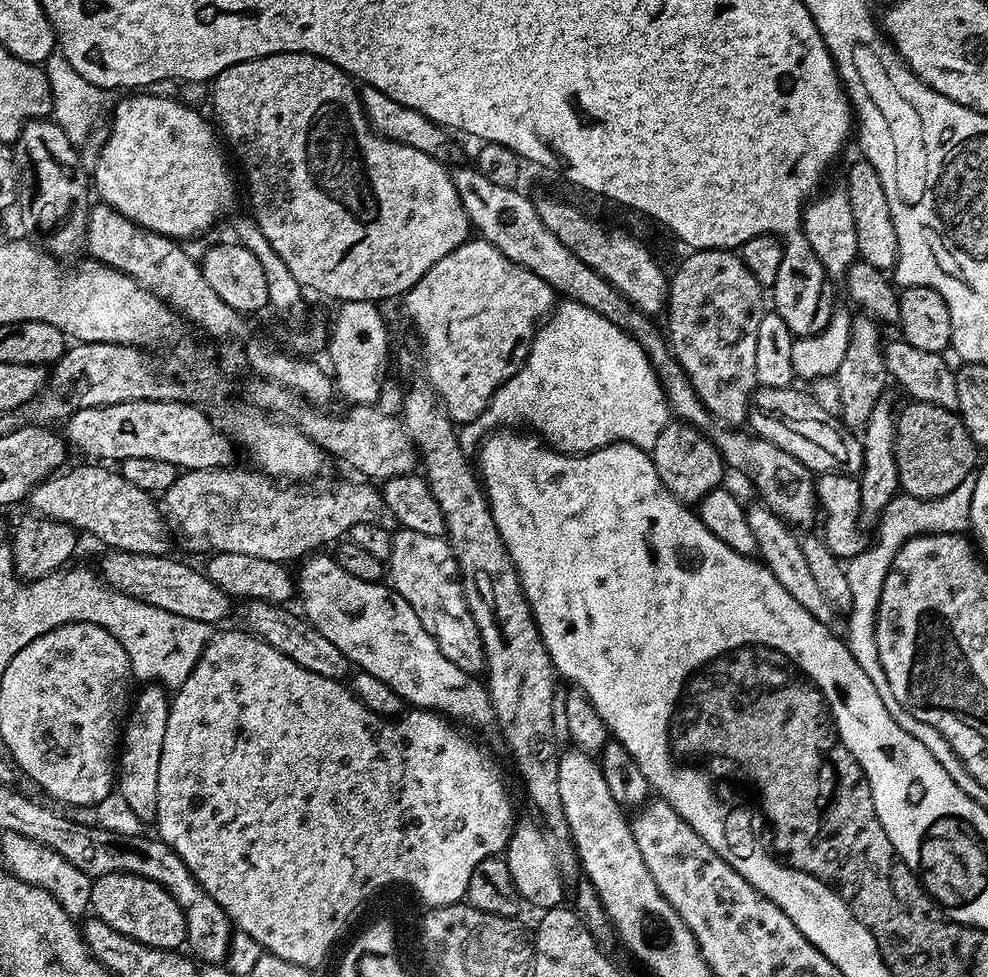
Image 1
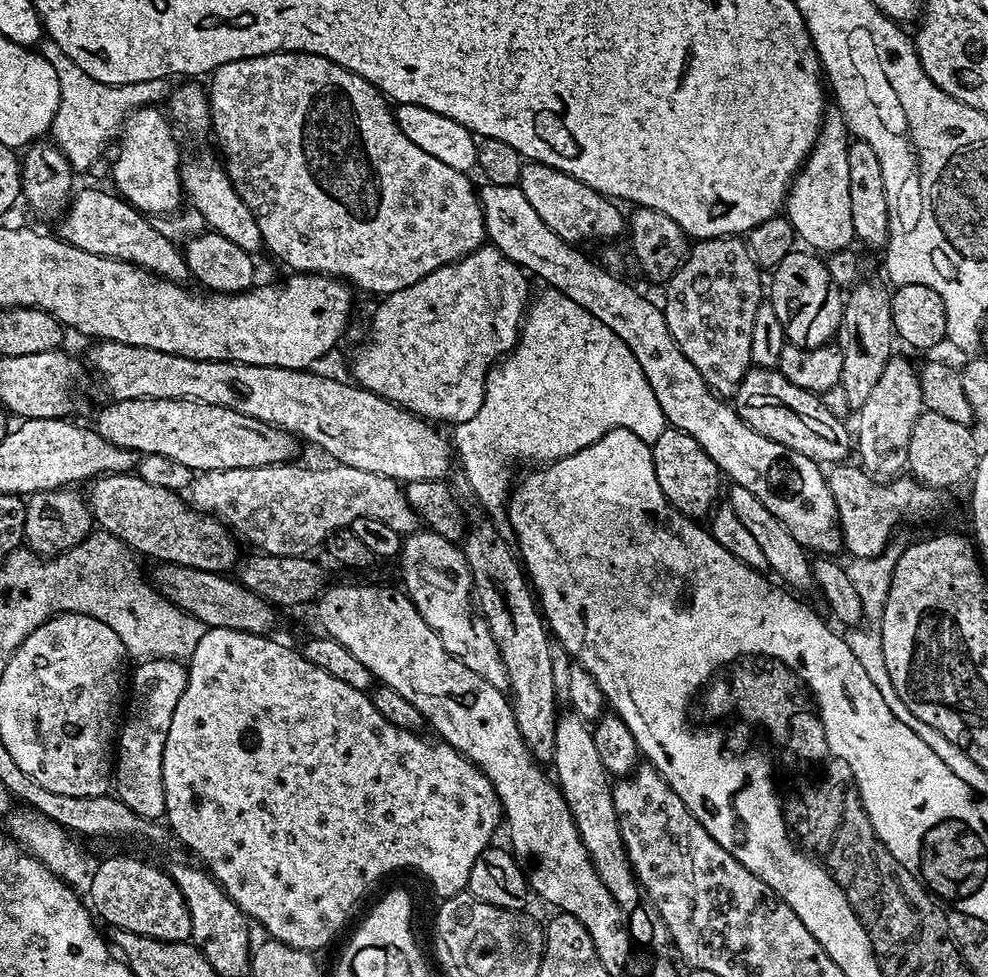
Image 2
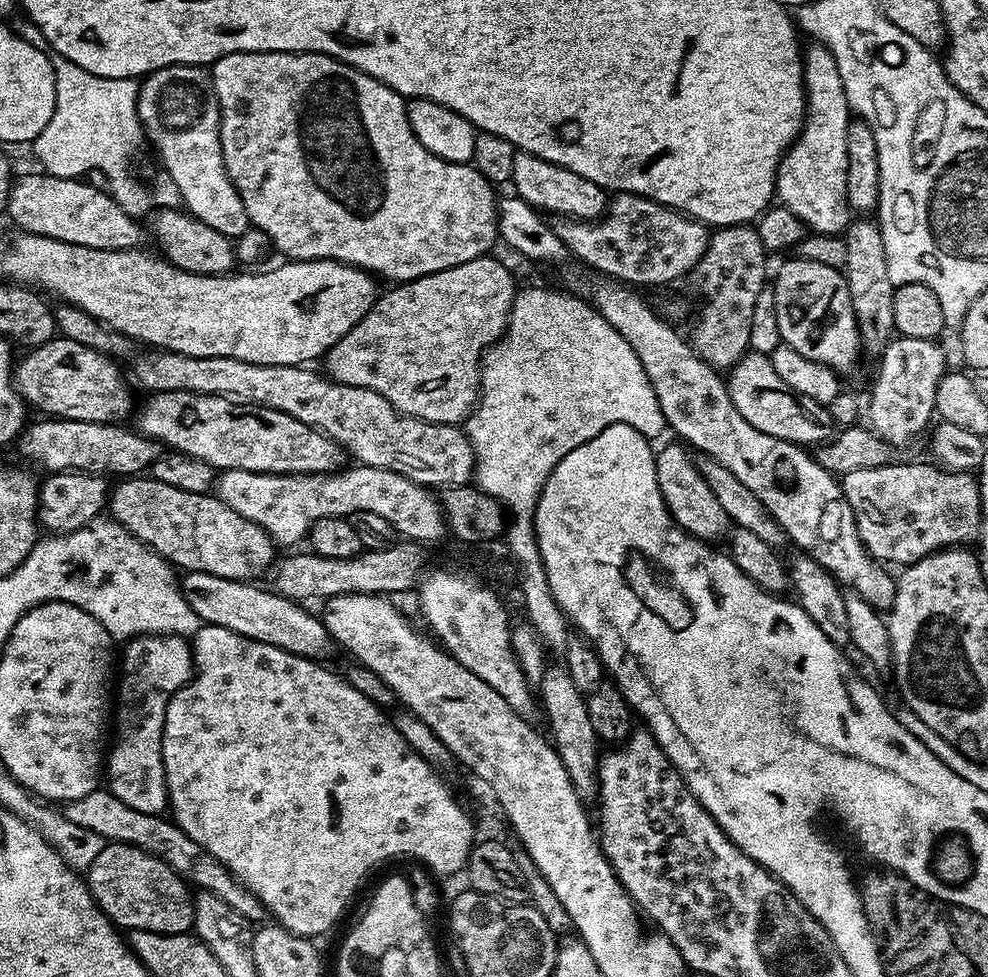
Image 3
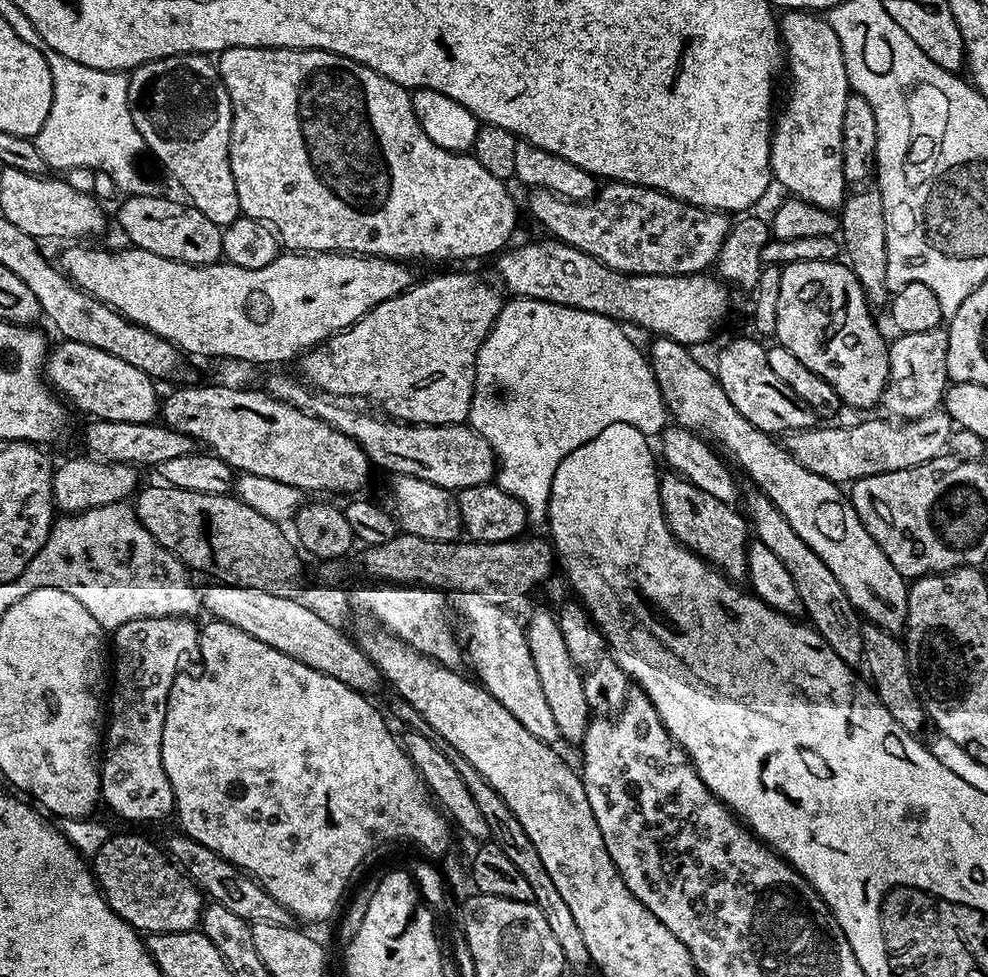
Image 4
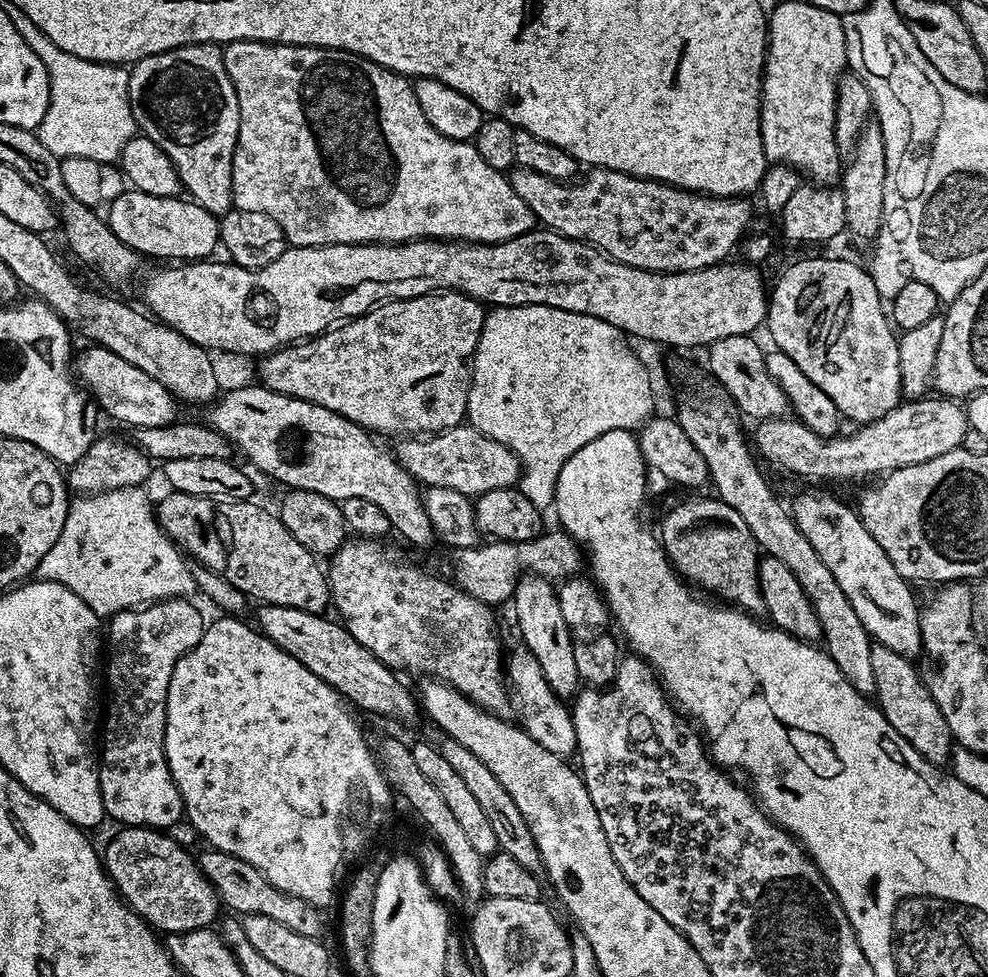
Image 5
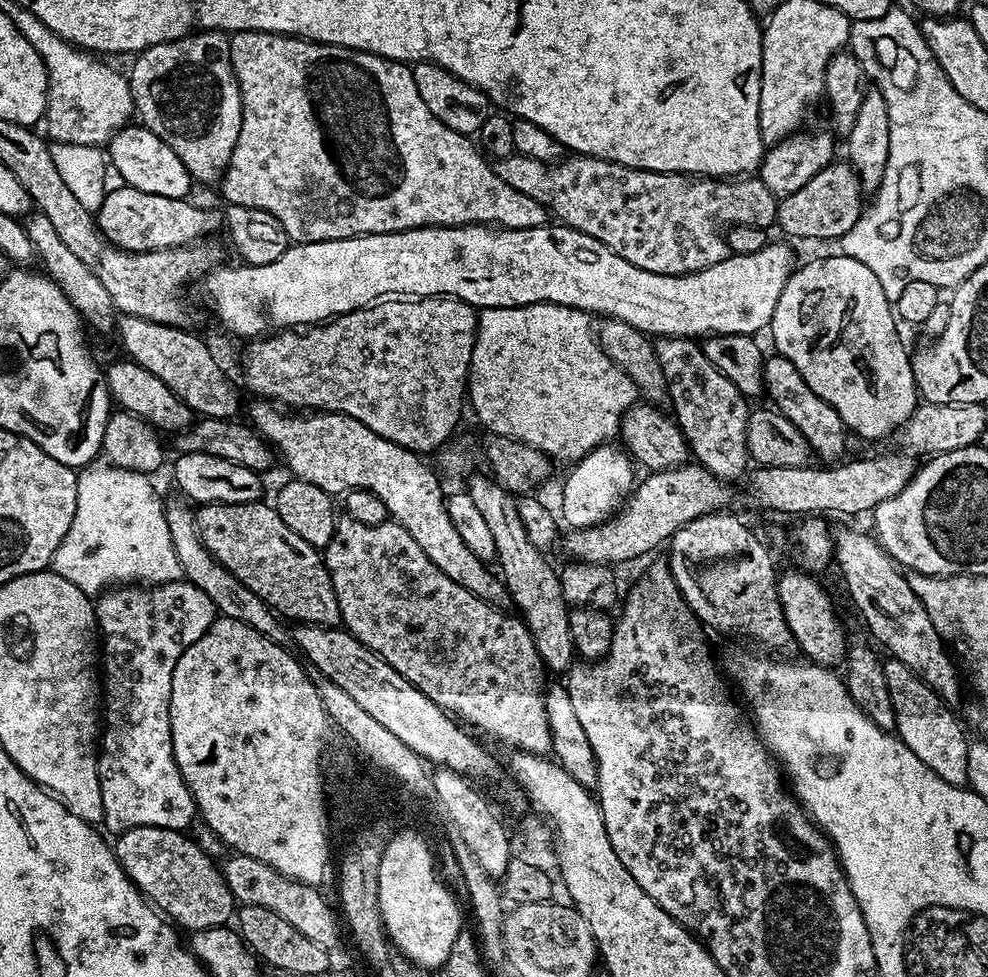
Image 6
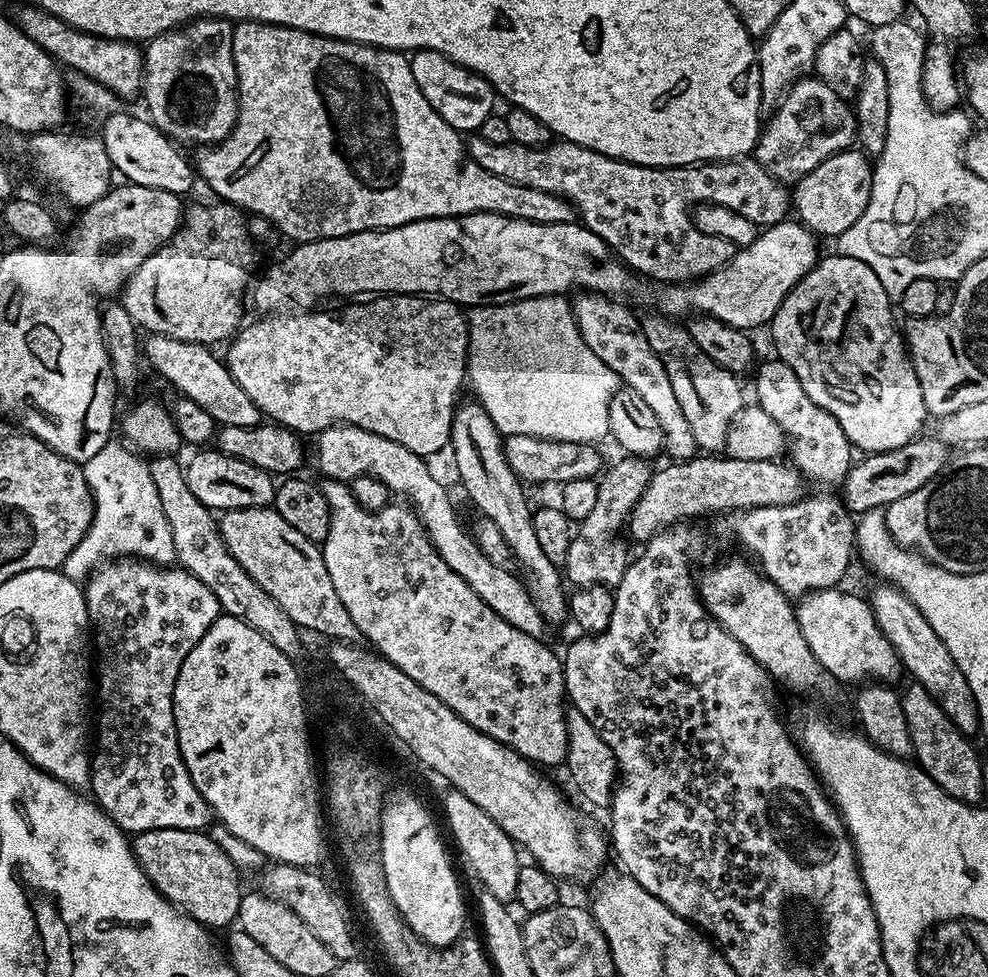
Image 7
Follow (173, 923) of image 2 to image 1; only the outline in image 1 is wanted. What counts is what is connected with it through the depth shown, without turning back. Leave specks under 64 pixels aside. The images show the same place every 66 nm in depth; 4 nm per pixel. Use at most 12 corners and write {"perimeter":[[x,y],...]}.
{"perimeter":[[95,877],[97,919],[151,948],[187,943],[184,911],[160,883]]}

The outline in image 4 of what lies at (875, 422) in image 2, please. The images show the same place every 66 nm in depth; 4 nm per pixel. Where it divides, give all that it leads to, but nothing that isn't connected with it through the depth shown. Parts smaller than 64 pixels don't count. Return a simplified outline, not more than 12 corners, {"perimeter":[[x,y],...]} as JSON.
{"perimeter":[[943,327],[888,346],[882,404],[901,421],[941,407]]}

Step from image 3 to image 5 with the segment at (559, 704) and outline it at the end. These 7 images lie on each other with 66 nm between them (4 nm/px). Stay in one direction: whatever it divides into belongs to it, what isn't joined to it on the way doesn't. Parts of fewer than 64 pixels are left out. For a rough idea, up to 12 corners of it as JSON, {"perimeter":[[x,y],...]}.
{"perimeter":[[520,579],[510,608],[554,694],[582,681],[553,581]]}

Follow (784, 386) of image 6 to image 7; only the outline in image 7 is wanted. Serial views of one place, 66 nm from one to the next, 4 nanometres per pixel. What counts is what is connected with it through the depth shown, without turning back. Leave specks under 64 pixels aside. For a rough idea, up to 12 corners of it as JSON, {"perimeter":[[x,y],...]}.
{"perimeter":[[786,361],[757,372],[754,400],[782,426],[790,463],[843,485],[854,449]]}

